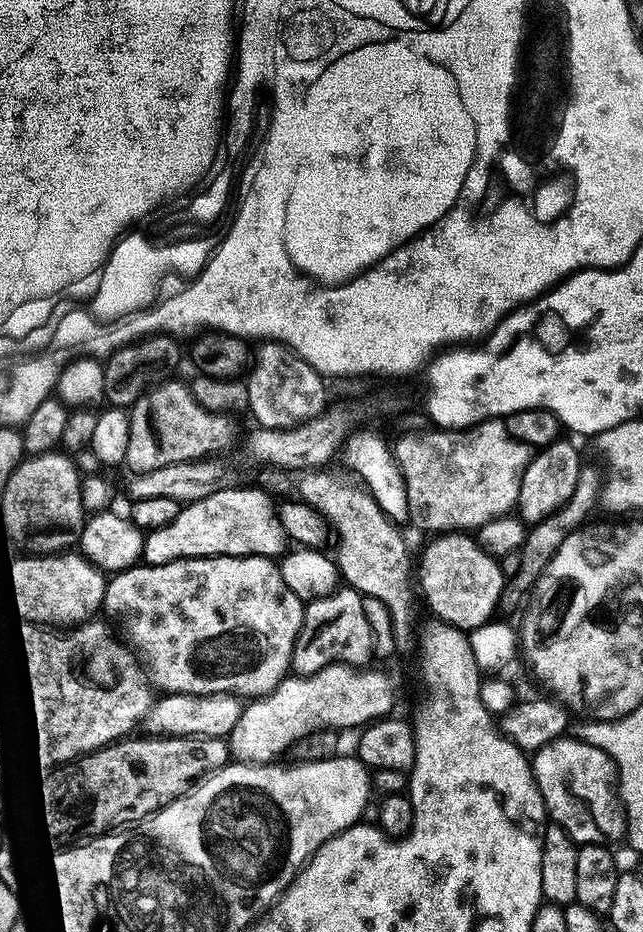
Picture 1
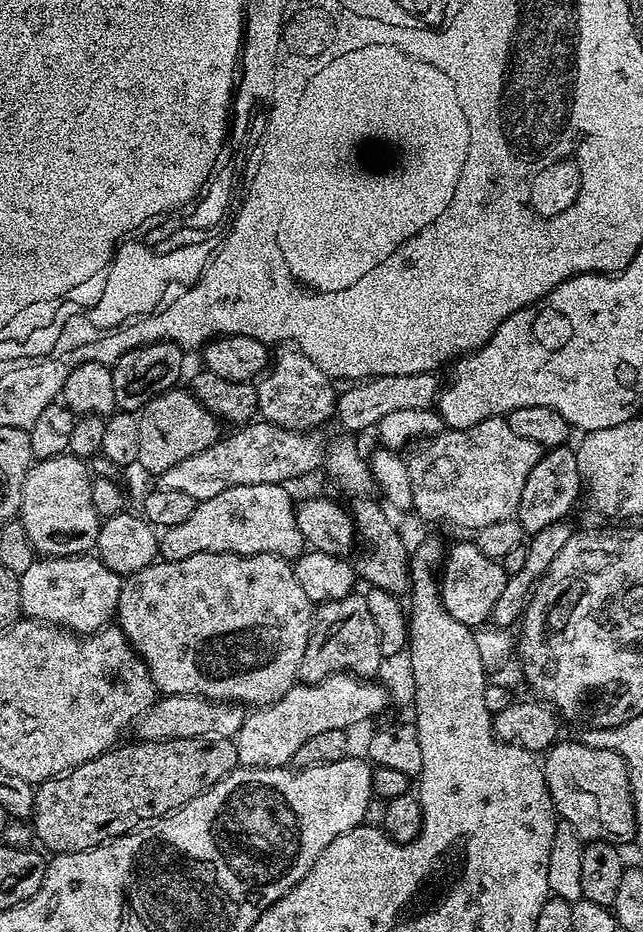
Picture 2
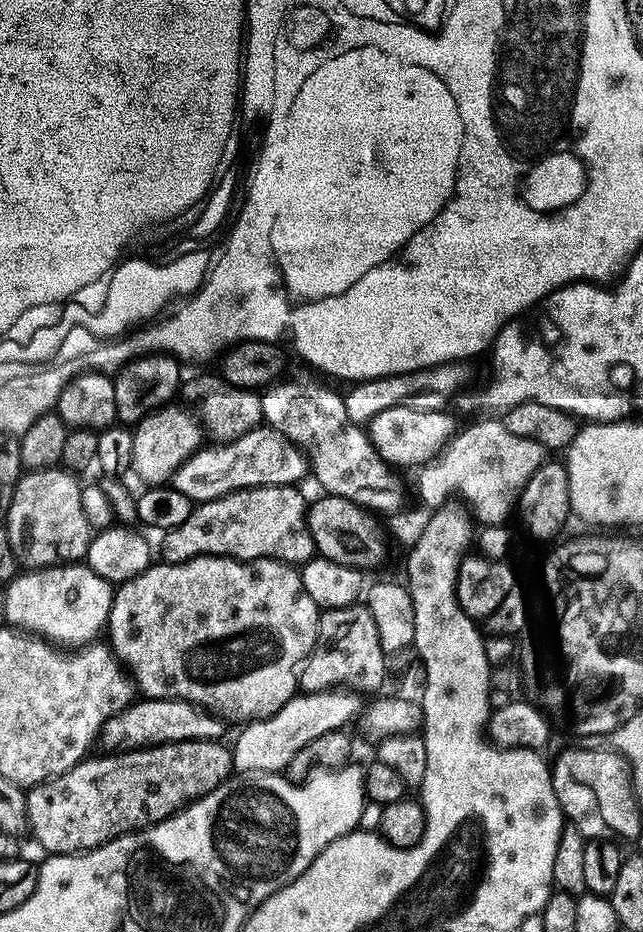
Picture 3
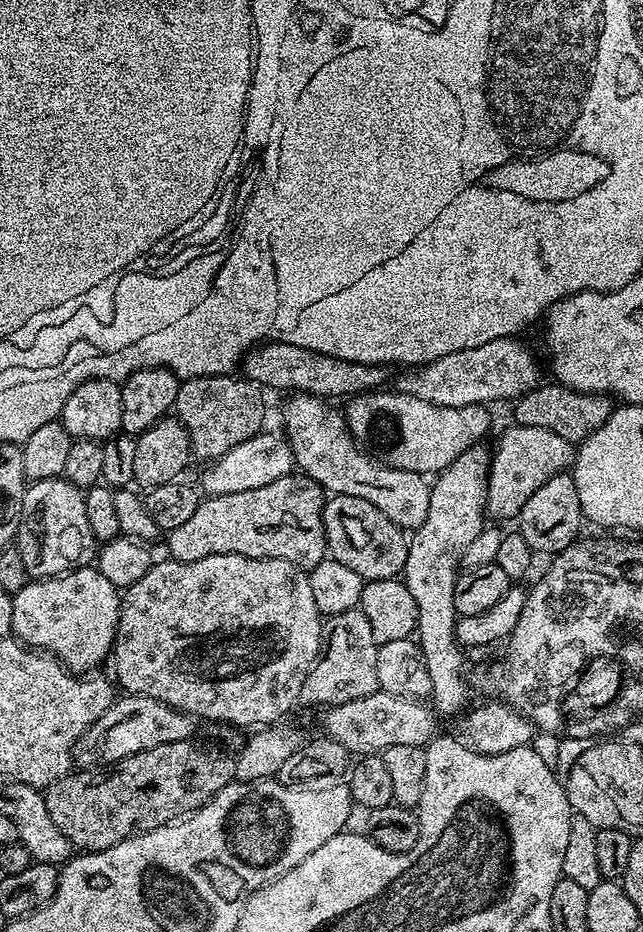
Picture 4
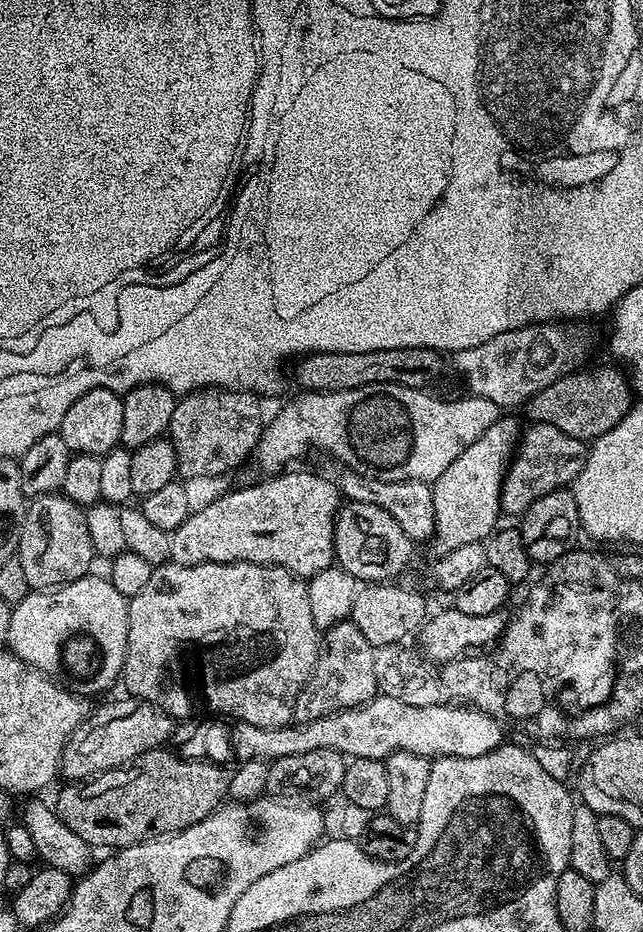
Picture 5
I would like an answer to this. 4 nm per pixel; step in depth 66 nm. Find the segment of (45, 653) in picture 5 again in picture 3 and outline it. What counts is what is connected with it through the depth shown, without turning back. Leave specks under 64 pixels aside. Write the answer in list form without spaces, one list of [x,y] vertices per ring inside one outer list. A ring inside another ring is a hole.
[[[84,562],[58,564],[55,568],[38,568],[25,571],[15,578],[9,579],[6,589],[7,623],[25,633],[35,634],[60,646],[91,645],[99,637],[96,635],[100,631],[102,633],[105,631],[108,615],[112,612],[113,585],[103,580],[98,574],[94,574],[94,570]]]

